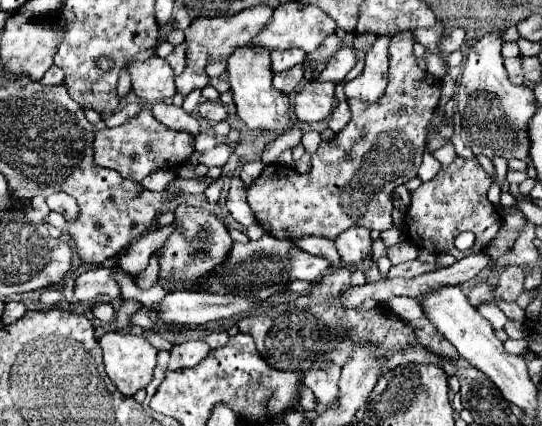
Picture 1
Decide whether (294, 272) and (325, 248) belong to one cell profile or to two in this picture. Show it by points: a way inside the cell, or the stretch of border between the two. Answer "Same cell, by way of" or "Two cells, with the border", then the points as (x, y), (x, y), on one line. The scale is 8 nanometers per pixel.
Two cells, with the border (294, 242), (305, 252), (309, 252), (313, 256), (326, 258), (332, 265)

